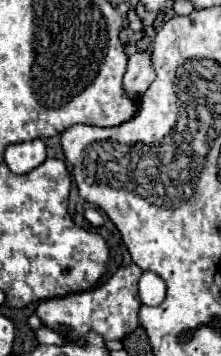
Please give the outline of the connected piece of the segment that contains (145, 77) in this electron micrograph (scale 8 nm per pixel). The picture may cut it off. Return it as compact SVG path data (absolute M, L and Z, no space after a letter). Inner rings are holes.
M138 51L128 59L128 67L124 73L124 93L134 99L140 93L144 93L150 83L154 81L154 69L152 69L152 61L150 55L146 51Z

